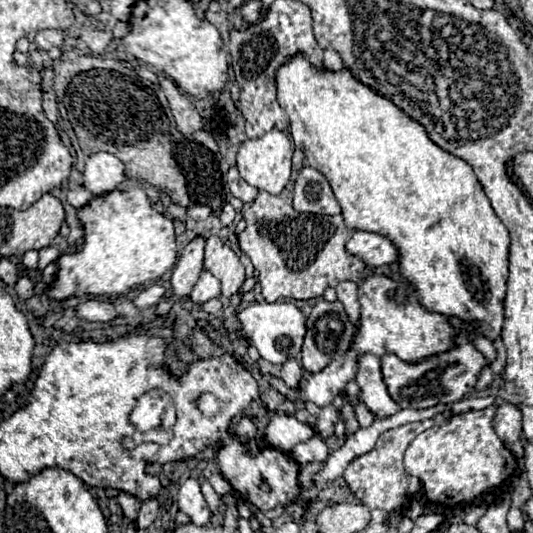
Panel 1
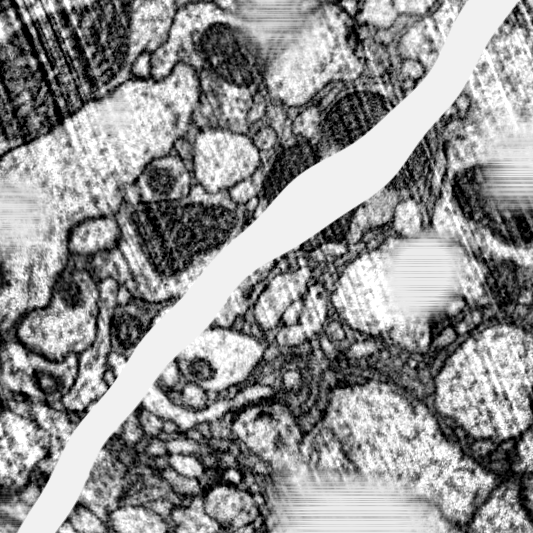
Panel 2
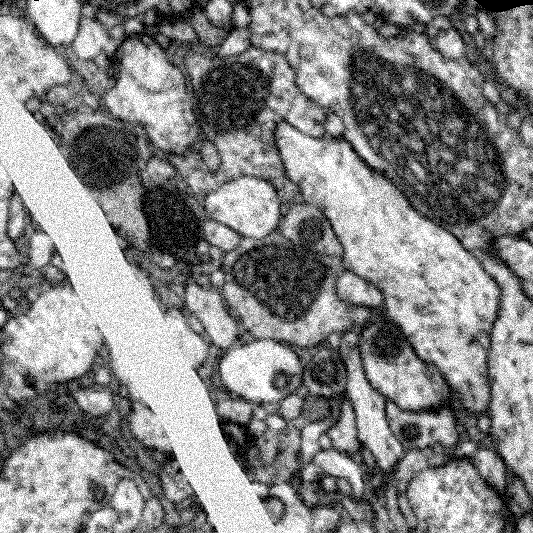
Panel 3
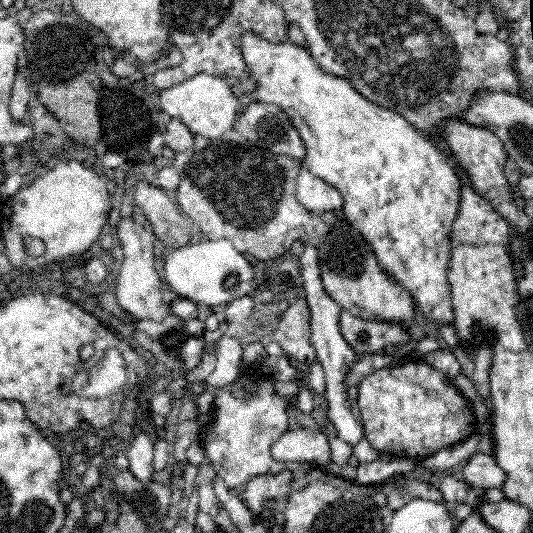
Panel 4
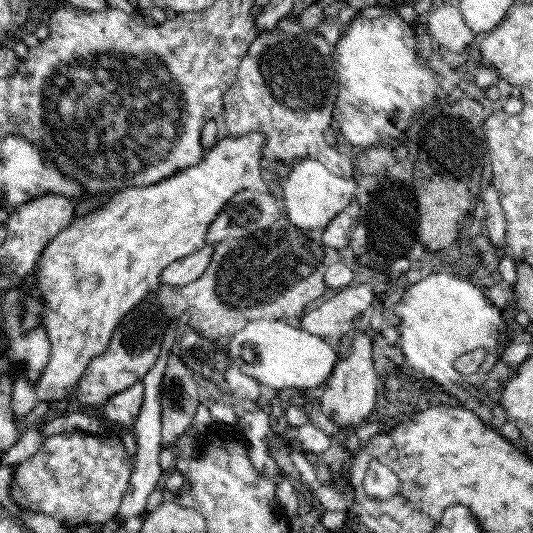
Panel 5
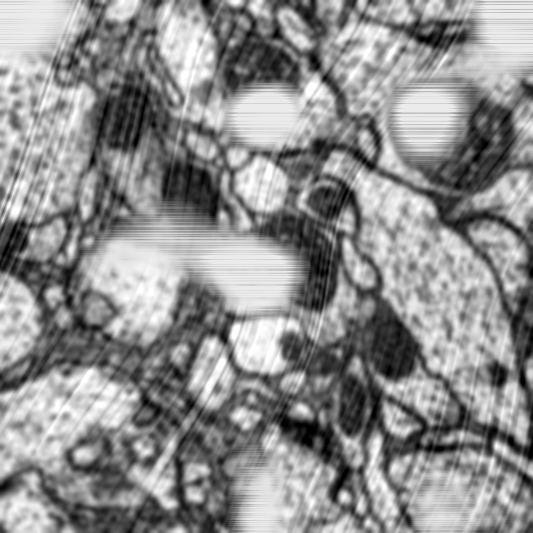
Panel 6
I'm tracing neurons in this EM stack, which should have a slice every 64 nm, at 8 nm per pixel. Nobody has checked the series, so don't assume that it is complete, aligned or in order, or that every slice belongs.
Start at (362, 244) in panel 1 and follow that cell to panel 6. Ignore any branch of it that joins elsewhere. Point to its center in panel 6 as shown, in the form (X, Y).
(360, 272)

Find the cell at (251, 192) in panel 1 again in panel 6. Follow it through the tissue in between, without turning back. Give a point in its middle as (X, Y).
(242, 221)

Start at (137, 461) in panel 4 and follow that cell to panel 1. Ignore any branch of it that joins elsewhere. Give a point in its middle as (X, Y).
(190, 501)

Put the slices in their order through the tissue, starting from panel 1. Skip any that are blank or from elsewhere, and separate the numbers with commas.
1, 2, 3, 4, 5, 6

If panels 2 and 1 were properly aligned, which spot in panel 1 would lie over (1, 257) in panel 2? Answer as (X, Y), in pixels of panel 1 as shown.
(471, 276)

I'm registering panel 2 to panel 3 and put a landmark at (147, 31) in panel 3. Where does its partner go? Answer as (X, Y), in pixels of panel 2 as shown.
(320, 1)

